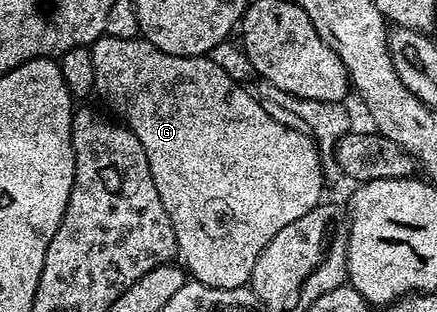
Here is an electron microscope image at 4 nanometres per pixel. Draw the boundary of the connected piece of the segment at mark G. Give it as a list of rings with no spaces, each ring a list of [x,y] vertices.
[[[102,36],[93,41],[89,47],[91,52],[91,64],[95,64],[95,84],[93,89],[96,97],[101,97],[109,106],[117,109],[116,117],[124,125],[129,127],[129,131],[143,144],[143,152],[147,152],[147,164],[151,168],[151,180],[155,180],[155,192],[159,192],[159,200],[163,200],[163,212],[167,212],[167,220],[171,220],[171,228],[175,232],[177,241],[177,252],[188,277],[194,282],[202,282],[211,288],[223,288],[224,290],[234,290],[240,286],[248,287],[253,277],[255,260],[263,252],[265,245],[287,224],[295,224],[299,216],[307,216],[311,208],[322,205],[321,193],[325,190],[325,174],[321,171],[321,155],[317,143],[304,129],[296,125],[284,126],[277,118],[272,118],[268,114],[266,103],[261,98],[250,95],[240,81],[232,78],[225,66],[220,61],[212,62],[214,59],[209,56],[192,58],[191,56],[171,56],[155,44],[146,42],[144,38],[111,38]]]

